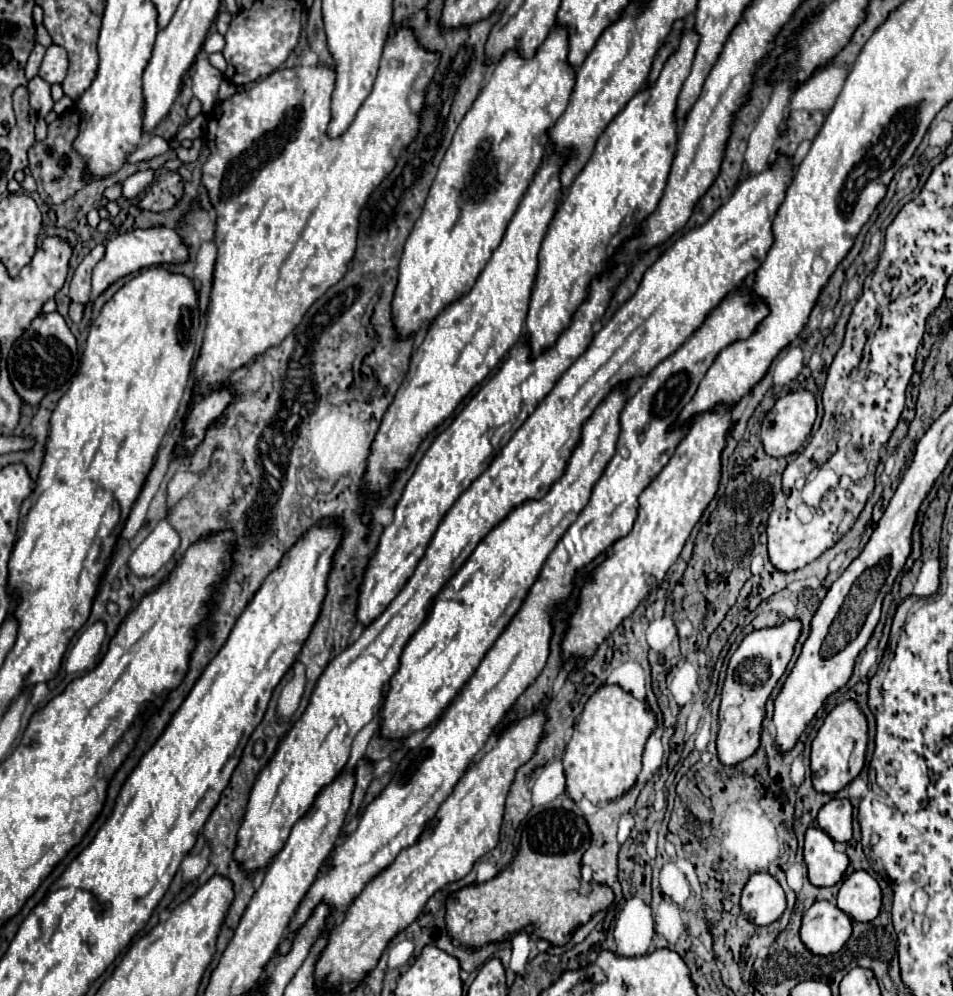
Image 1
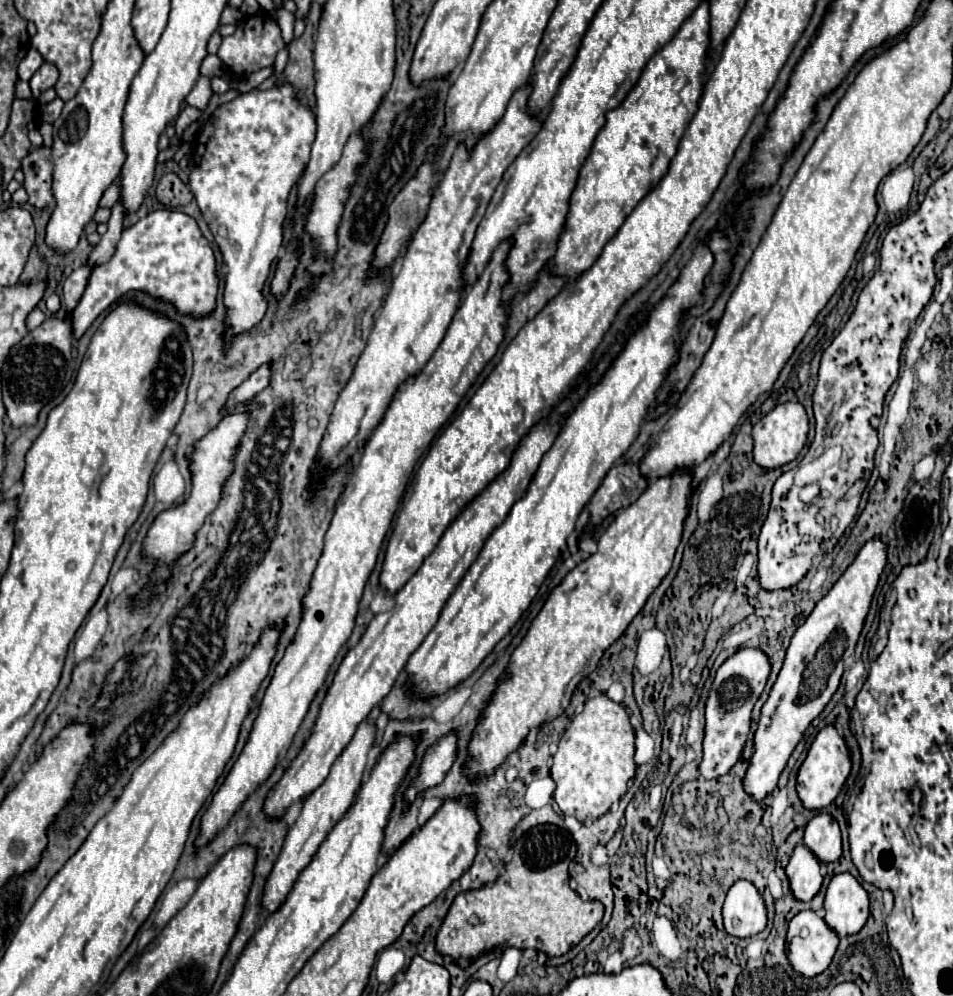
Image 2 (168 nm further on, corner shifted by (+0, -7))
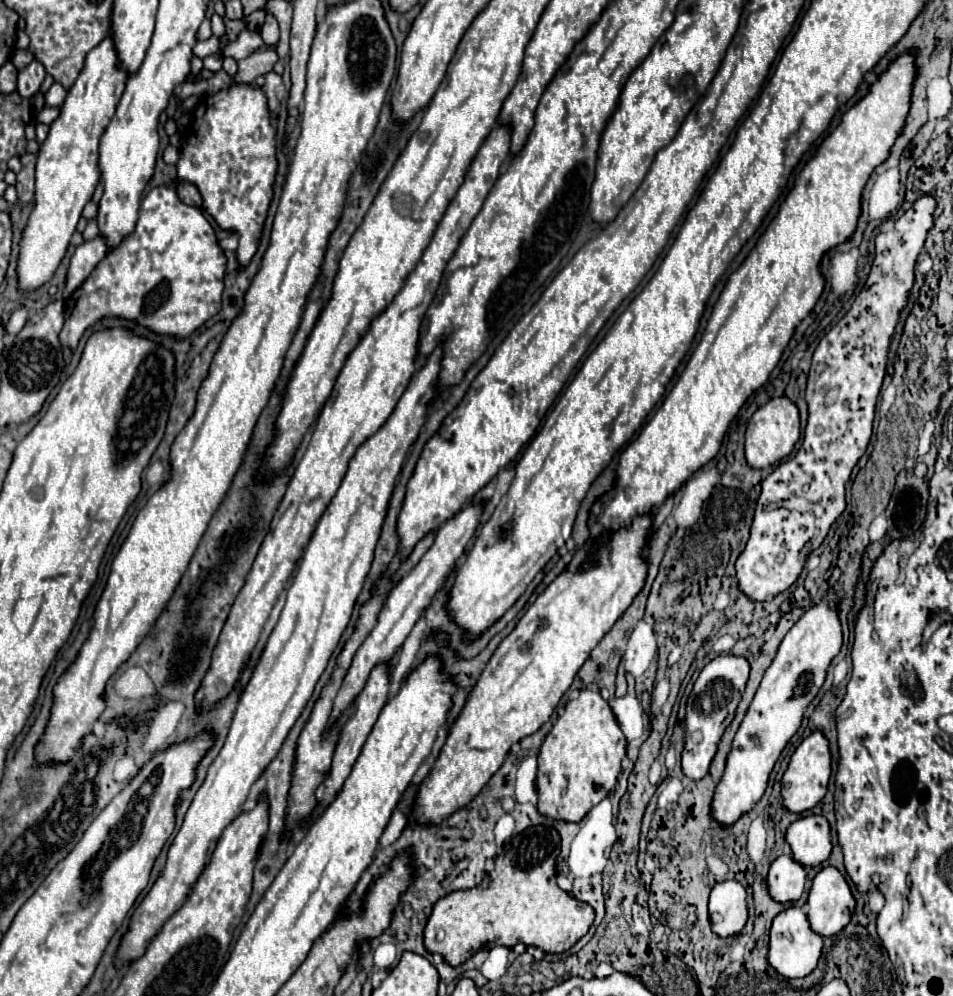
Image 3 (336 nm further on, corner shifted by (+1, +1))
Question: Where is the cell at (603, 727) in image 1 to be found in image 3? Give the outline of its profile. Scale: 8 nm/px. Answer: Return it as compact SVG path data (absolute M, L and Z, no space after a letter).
M582 689L578 699L566 703L564 715L558 717L558 721L554 723L554 727L550 729L538 751L538 773L536 773L538 811L550 819L580 821L594 805L598 805L612 791L622 771L620 765L624 757L626 757L626 737L622 735L608 701L604 701L598 691Z

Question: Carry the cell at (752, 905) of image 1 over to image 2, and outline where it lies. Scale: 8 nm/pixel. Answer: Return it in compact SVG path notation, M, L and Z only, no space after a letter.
M735 881L723 905L725 931L733 937L753 937L767 927L767 907L751 881Z

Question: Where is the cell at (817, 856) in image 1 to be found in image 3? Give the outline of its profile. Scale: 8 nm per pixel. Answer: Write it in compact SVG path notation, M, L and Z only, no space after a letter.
M780 855L768 871L768 895L776 903L794 903L802 897L806 873L790 855Z

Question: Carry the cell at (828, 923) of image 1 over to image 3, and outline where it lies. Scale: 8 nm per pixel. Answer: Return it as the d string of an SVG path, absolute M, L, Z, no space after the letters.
M792 905L776 915L776 919L772 921L770 933L768 933L768 965L778 975L786 979L806 977L816 967L820 959L820 951L822 951L822 937L810 929L804 909Z

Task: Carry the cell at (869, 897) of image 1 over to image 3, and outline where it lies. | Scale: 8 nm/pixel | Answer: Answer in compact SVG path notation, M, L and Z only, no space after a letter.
M824 867L810 885L806 915L820 937L838 935L850 921L856 901L844 875L836 867Z

